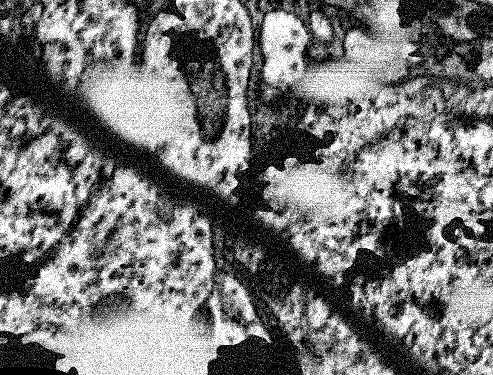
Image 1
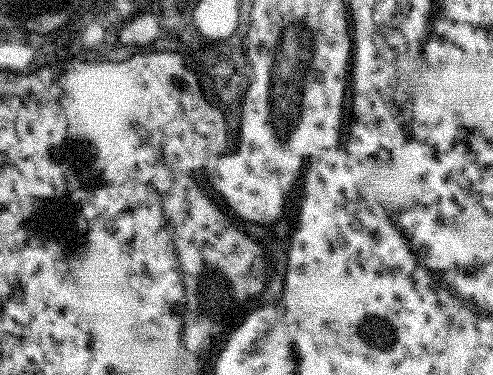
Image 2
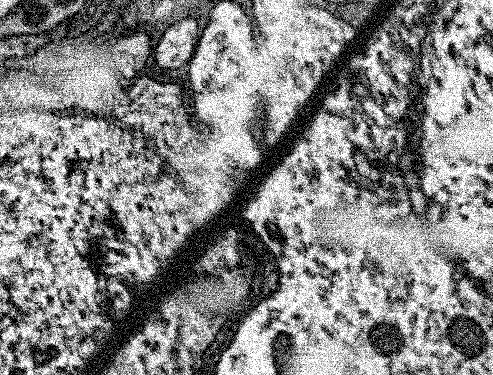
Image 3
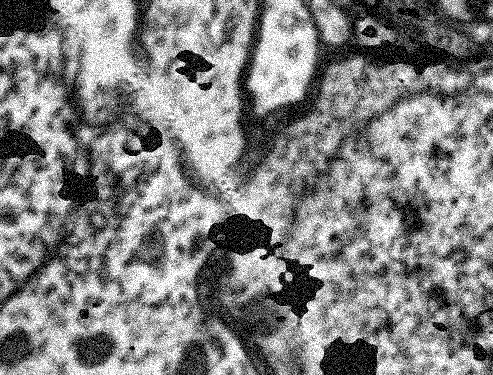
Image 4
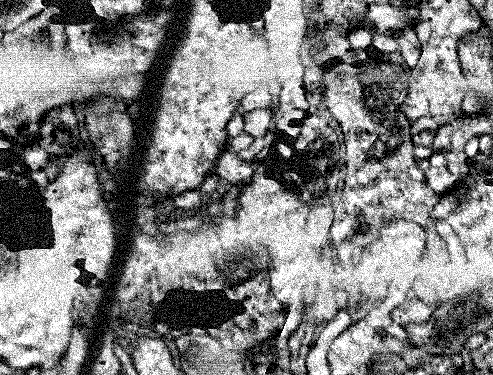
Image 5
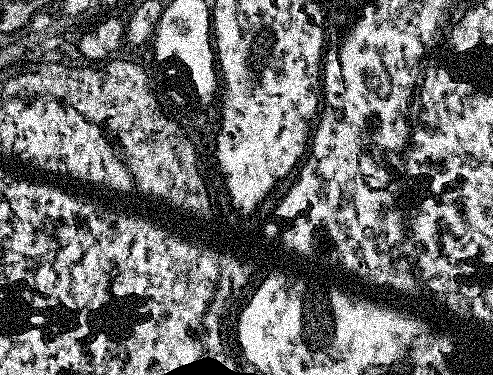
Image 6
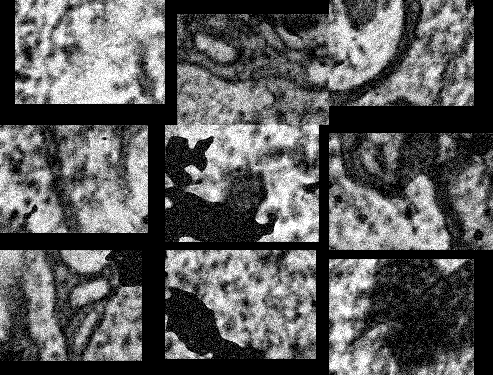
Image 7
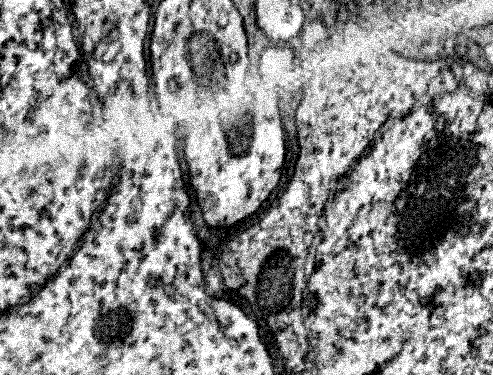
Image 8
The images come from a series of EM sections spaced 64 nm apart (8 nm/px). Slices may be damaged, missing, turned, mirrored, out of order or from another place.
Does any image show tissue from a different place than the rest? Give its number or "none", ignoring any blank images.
5

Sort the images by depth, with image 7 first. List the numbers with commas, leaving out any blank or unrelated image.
7, 8, 2, 1, 6, 4, 3

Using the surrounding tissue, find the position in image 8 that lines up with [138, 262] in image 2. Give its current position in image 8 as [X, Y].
[349, 258]

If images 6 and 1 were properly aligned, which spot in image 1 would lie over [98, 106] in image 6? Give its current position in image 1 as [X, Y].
[363, 128]

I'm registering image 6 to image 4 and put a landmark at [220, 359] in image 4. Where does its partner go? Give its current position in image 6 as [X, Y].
[286, 296]

